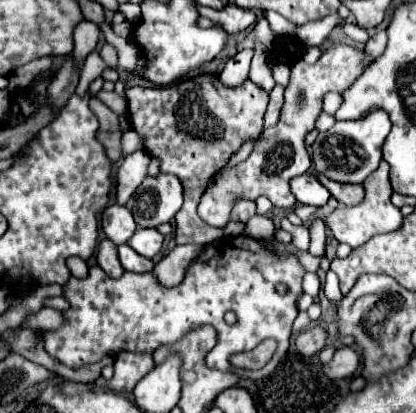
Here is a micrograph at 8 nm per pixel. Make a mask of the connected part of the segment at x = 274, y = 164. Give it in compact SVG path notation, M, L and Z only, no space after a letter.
M335 45L319 57L315 65L307 65L303 59L291 65L291 81L285 89L285 105L281 109L279 123L261 133L253 153L229 171L219 171L209 183L199 203L199 217L217 229L223 229L229 221L229 211L237 199L257 199L265 195L279 209L293 209L295 197L289 189L289 181L311 167L311 157L305 149L305 135L313 129L315 119L321 113L323 95L329 91L343 93L365 69L361 63L363 51L349 45Z

